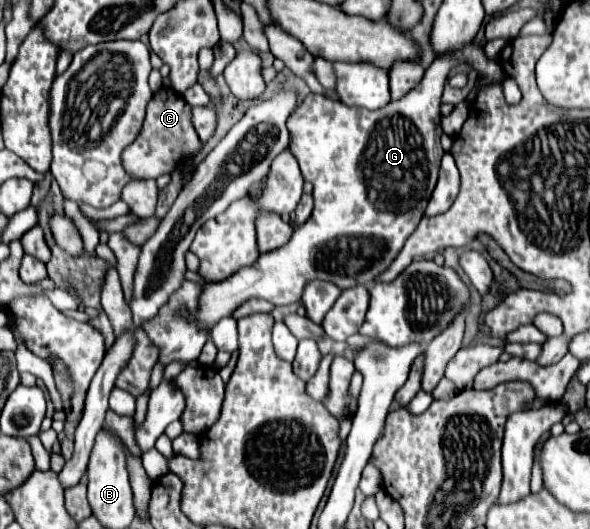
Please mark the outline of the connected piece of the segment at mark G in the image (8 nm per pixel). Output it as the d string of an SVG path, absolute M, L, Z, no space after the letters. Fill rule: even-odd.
M471 44L459 50L459 54L455 52L445 54L445 58L437 56L429 66L429 70L425 72L419 86L415 86L415 90L411 90L399 100L391 100L387 106L379 110L367 110L355 106L349 108L343 102L319 94L309 94L305 98L305 102L287 120L287 128L293 136L291 150L301 166L303 178L313 184L313 198L315 198L313 214L303 226L299 226L293 232L291 240L283 248L261 254L253 266L241 268L225 282L205 286L199 298L197 318L207 330L211 330L215 322L219 322L219 318L231 316L235 312L235 306L247 302L249 298L263 298L275 306L287 306L301 300L301 294L307 282L311 280L325 280L341 290L359 284L369 288L375 282L375 274L383 274L383 270L387 270L387 266L397 258L405 240L415 232L415 226L419 224L421 214L425 212L431 192L435 188L439 164L443 156L443 148L439 144L439 130L437 130L437 116L441 116L439 104L441 104L443 84L449 70L463 60L473 64L475 70L483 76L483 82L479 83L479 90L489 82L503 80L501 62L487 60L485 52L477 44Z

